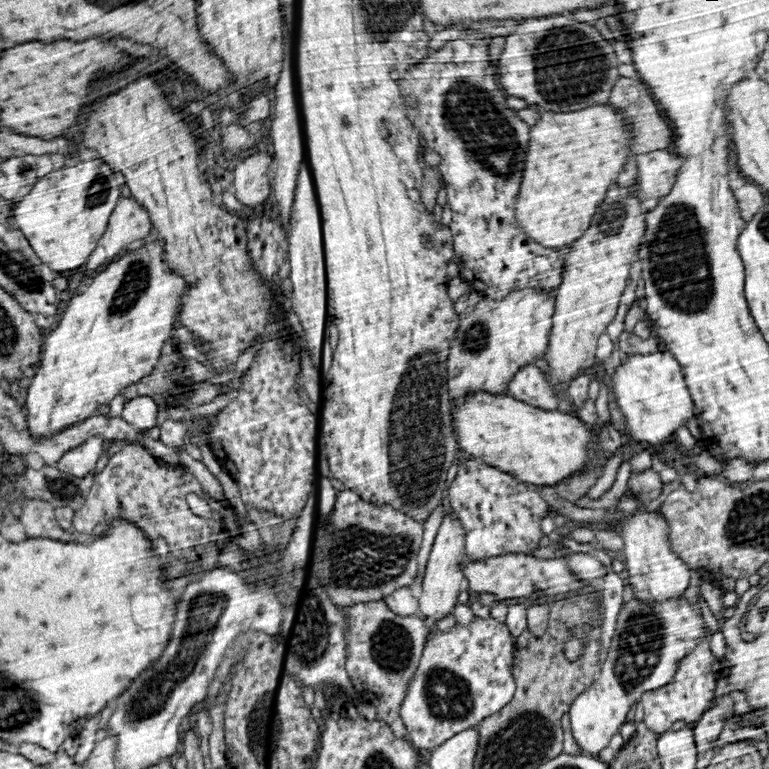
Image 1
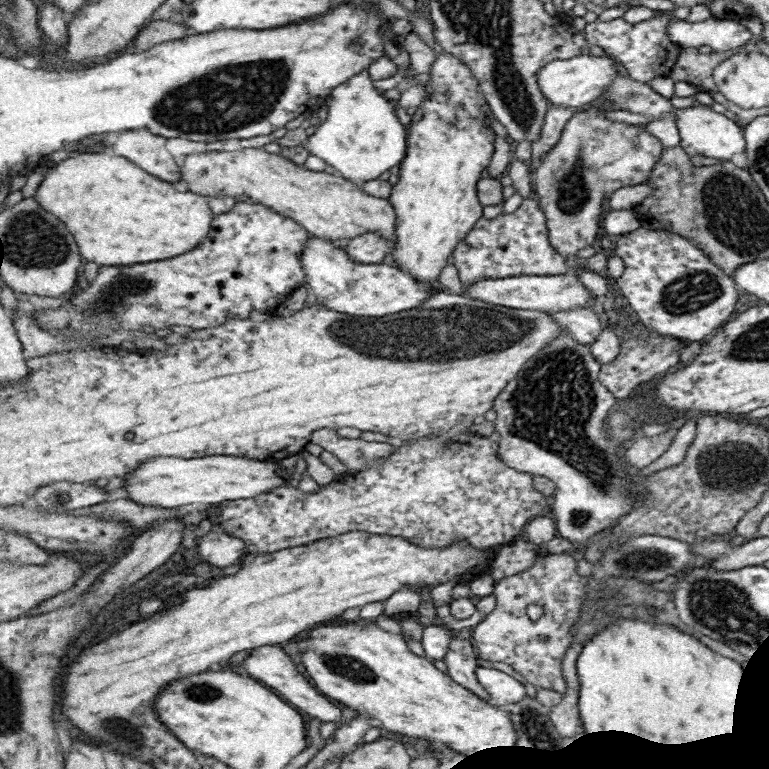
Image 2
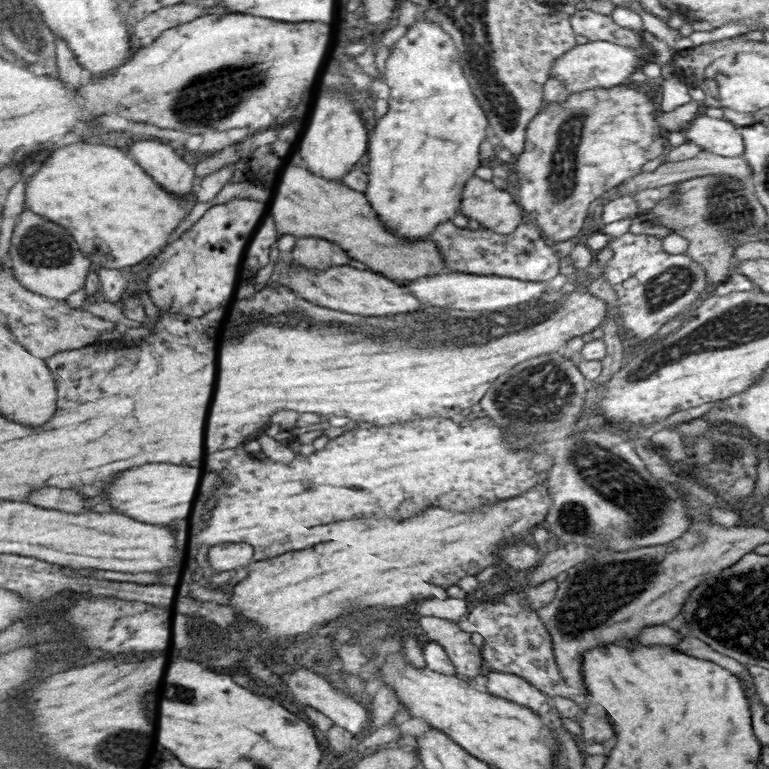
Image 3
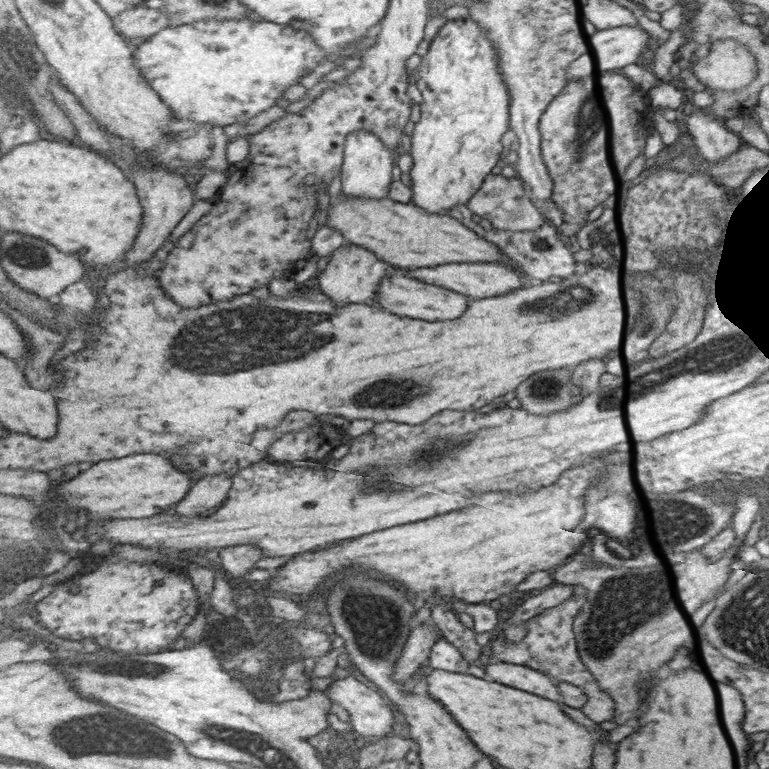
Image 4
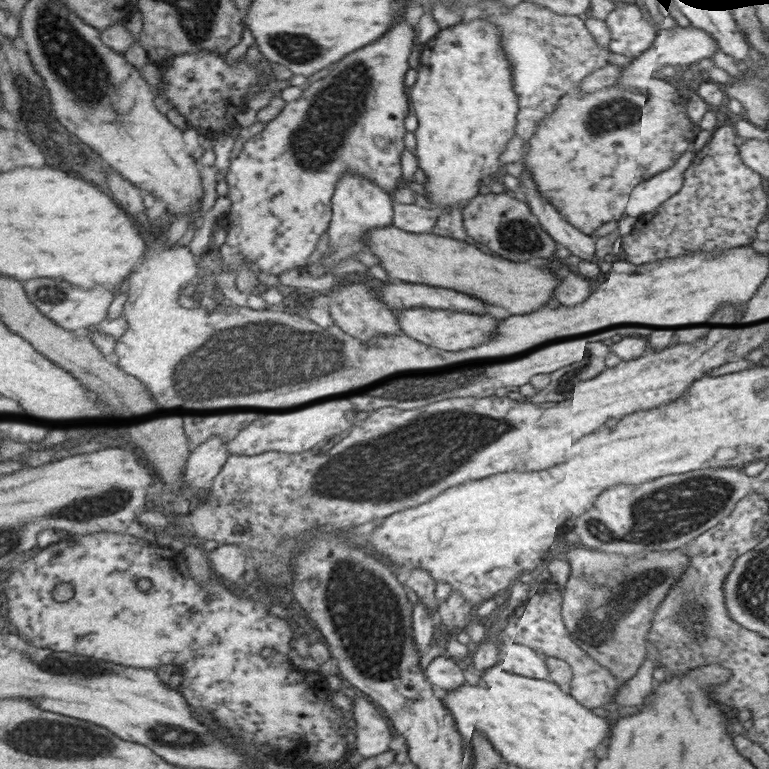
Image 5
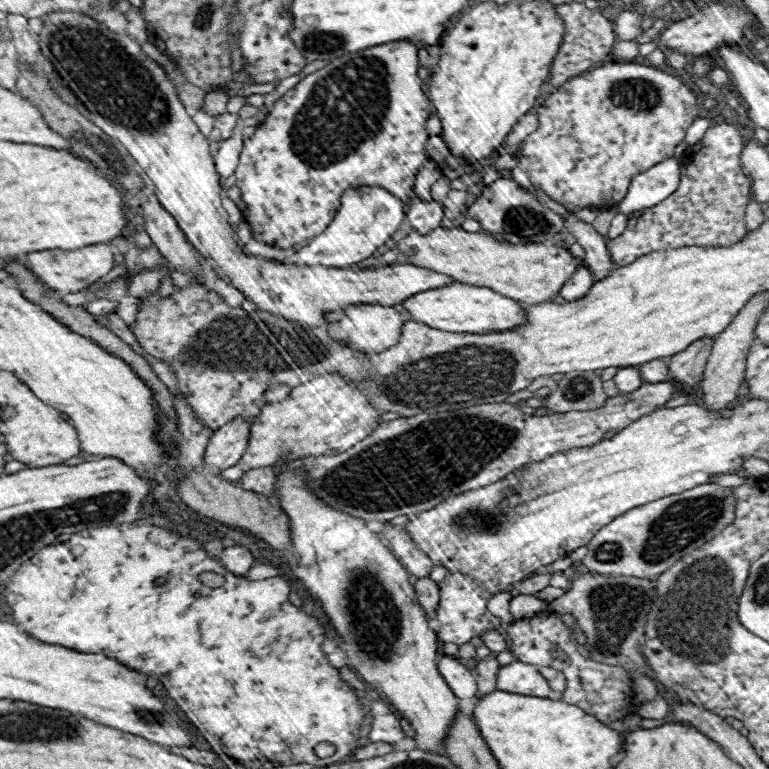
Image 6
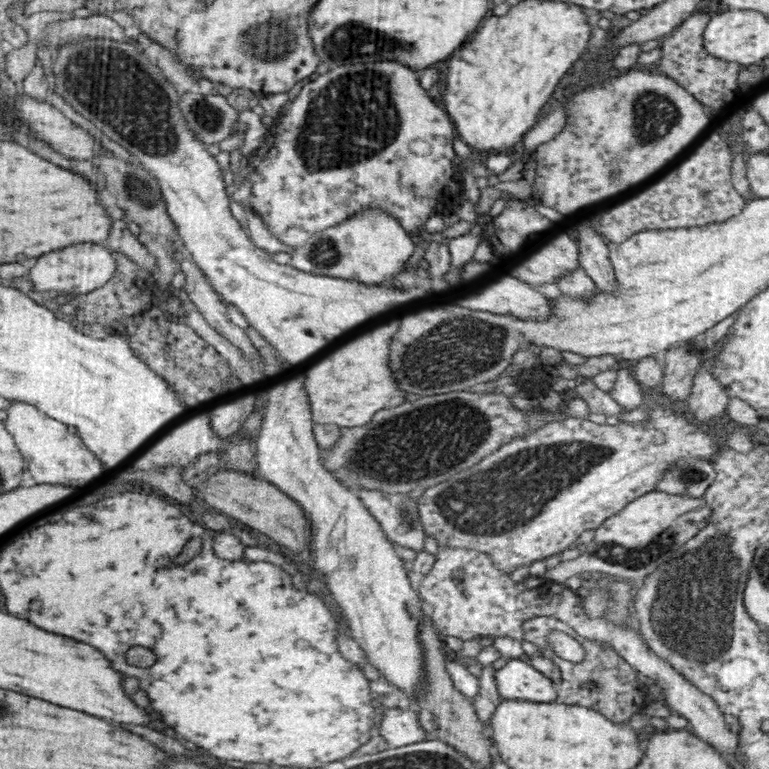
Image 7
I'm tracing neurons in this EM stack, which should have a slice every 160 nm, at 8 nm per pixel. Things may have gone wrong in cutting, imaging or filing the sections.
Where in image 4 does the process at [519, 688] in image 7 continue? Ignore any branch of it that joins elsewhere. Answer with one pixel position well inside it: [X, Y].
[528, 679]

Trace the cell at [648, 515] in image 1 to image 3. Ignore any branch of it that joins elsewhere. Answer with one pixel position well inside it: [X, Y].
[600, 65]

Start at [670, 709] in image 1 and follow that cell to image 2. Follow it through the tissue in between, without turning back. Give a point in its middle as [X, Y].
[643, 48]

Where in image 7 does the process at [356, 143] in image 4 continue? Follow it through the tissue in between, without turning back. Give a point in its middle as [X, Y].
[368, 250]

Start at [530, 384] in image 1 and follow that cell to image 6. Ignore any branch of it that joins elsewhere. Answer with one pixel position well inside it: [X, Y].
[370, 328]

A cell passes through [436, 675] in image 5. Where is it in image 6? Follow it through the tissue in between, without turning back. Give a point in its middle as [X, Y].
[464, 685]

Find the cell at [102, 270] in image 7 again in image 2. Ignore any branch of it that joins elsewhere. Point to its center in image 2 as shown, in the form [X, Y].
[37, 255]

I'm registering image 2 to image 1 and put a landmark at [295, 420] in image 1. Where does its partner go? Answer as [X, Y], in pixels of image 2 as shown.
[428, 485]

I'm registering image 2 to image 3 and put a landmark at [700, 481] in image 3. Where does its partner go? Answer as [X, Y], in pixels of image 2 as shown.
[707, 494]

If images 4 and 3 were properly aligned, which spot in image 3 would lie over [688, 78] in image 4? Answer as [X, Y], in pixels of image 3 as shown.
[708, 92]

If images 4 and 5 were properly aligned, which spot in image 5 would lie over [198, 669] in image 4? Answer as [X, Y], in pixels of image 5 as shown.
[184, 681]

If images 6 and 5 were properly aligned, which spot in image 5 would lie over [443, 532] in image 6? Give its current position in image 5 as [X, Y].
[441, 526]

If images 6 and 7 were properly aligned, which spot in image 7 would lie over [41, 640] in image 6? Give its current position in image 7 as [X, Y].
[32, 626]

